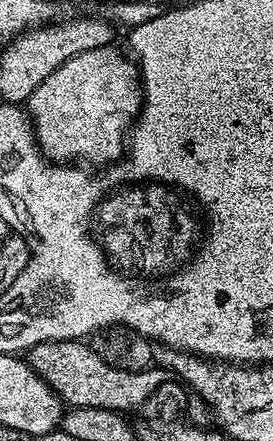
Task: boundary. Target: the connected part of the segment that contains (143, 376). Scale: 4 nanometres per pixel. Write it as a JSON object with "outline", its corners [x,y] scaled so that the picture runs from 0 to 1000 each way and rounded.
{"outline":[[[286,769],[150,773],[143,782],[121,782],[103,796],[103,825],[256,923],[319,918],[355,927],[465,932],[462,927],[498,925],[495,930],[502,930],[509,923],[531,921],[546,912],[535,907],[549,898],[560,902],[597,871],[597,866],[590,868],[593,846],[575,832],[516,841],[436,837],[429,828],[407,828],[399,819],[377,814],[355,789],[330,785],[326,791],[315,778]]]}

